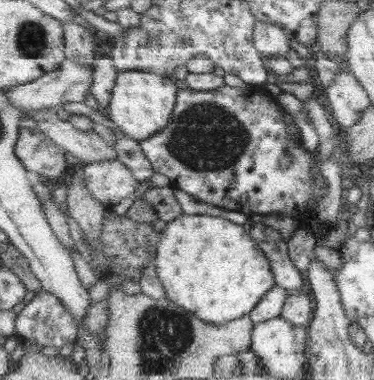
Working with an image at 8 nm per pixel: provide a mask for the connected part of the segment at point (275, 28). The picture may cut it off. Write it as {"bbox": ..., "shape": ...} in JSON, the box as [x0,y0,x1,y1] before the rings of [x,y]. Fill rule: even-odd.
{"bbox":[255,21,290,58],"shape":[[[257,21],[255,25],[255,46],[266,58],[285,57],[290,51],[287,33],[278,25]]]}

